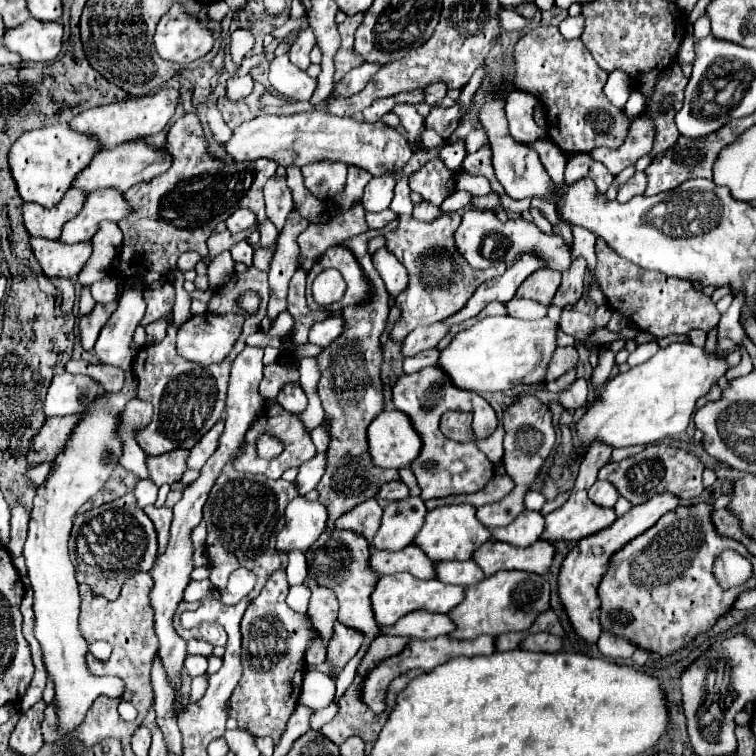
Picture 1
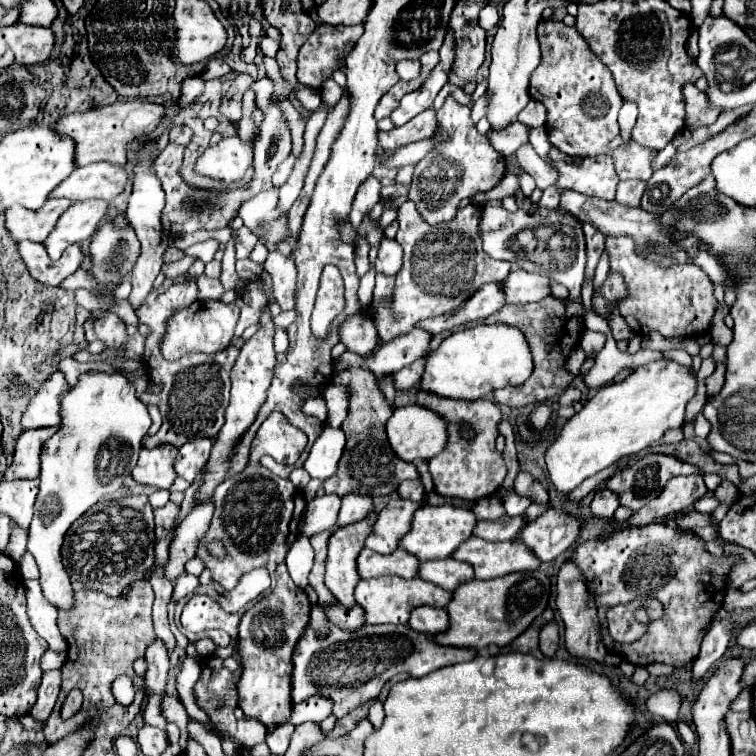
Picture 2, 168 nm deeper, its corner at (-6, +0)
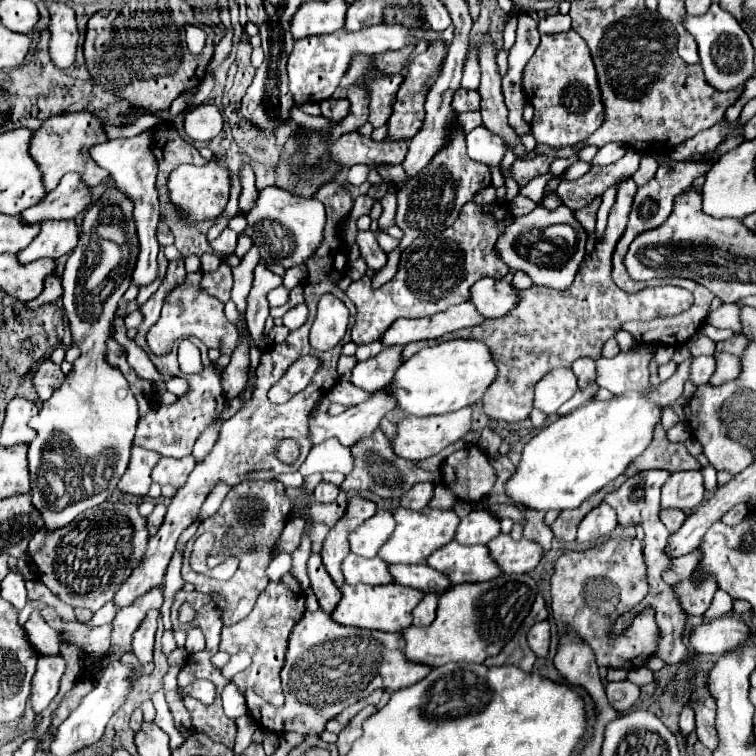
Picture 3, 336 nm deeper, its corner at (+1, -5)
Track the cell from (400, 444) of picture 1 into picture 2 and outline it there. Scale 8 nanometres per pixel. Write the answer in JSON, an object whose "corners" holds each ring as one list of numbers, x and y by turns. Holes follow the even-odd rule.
{"corners":[[406,405,406,407,396,407,392,417,386,423,386,435,390,441,392,451,406,463,412,463,414,459,432,459,446,447,446,423,440,415,434,411,420,407,420,405]]}

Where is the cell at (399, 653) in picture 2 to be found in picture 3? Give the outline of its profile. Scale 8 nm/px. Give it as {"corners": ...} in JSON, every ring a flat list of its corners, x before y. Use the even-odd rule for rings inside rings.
{"corners":[[321,610,305,612,289,636,287,662,281,670,281,688,285,704,275,708,265,704,253,692,247,692,249,712,255,722,273,732,305,732,321,734,325,722,343,712,347,706,367,698,377,688,401,690,413,686,429,674,429,666,409,662,403,654,403,638,399,632,377,632,335,624]]}

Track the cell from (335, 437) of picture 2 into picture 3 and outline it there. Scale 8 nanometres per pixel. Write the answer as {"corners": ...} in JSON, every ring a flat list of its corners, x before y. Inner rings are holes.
{"corners":[[325,440,319,446,313,446,307,460,301,464,299,472,303,476,315,474,315,472,343,472,349,474,353,470,353,456,349,448,341,446,337,440]]}

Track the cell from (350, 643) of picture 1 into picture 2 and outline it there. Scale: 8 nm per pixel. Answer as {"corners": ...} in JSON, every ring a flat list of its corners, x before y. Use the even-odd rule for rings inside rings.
{"corners":[[336,603,334,607,328,607,324,611,330,623,336,623,336,627,340,627,342,631,356,631,356,627,364,627,364,611,360,611,358,605,346,609,340,603]]}

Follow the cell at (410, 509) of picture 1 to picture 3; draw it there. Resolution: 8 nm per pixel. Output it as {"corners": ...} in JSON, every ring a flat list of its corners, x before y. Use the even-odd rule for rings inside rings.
{"corners":[[379,510,373,518,363,522,349,534,351,552,363,558,377,556,381,544,385,544,385,540,389,540,389,536,393,534,393,528,395,528,395,520,391,512]]}

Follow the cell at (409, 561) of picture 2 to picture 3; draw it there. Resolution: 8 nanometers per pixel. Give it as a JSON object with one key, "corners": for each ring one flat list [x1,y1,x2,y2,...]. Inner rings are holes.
{"corners":[[349,554,343,564,341,564,343,576,347,580,347,584,389,584,391,582,391,574,389,574,389,566,379,558,361,558,355,554]]}

